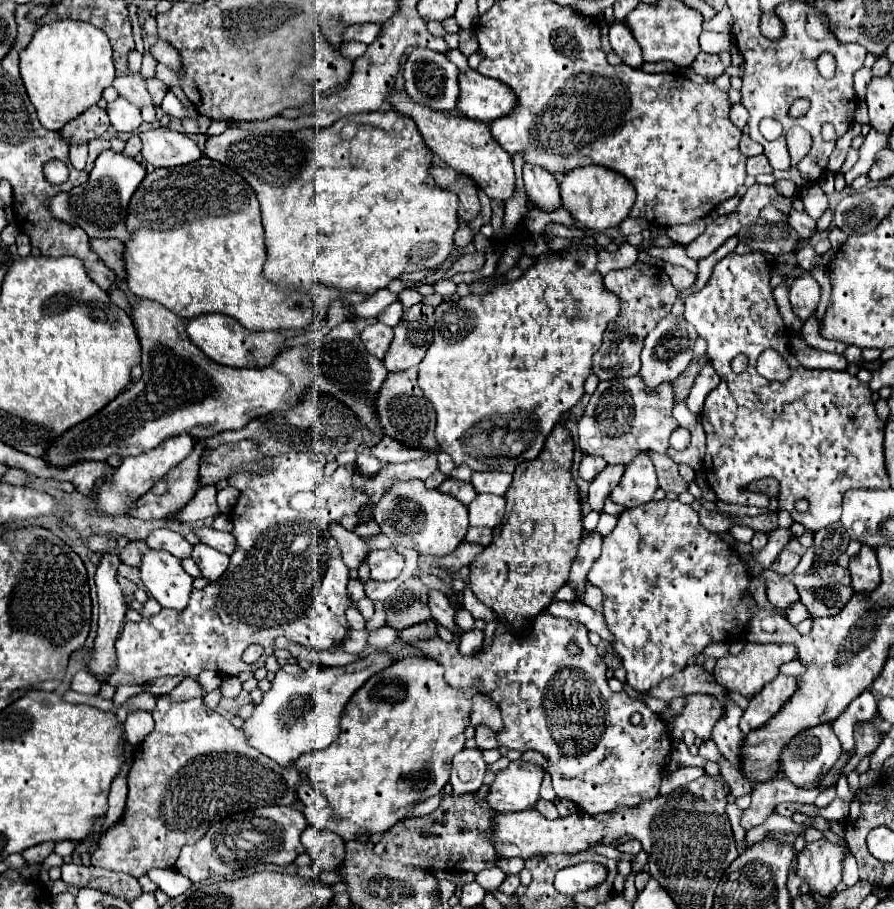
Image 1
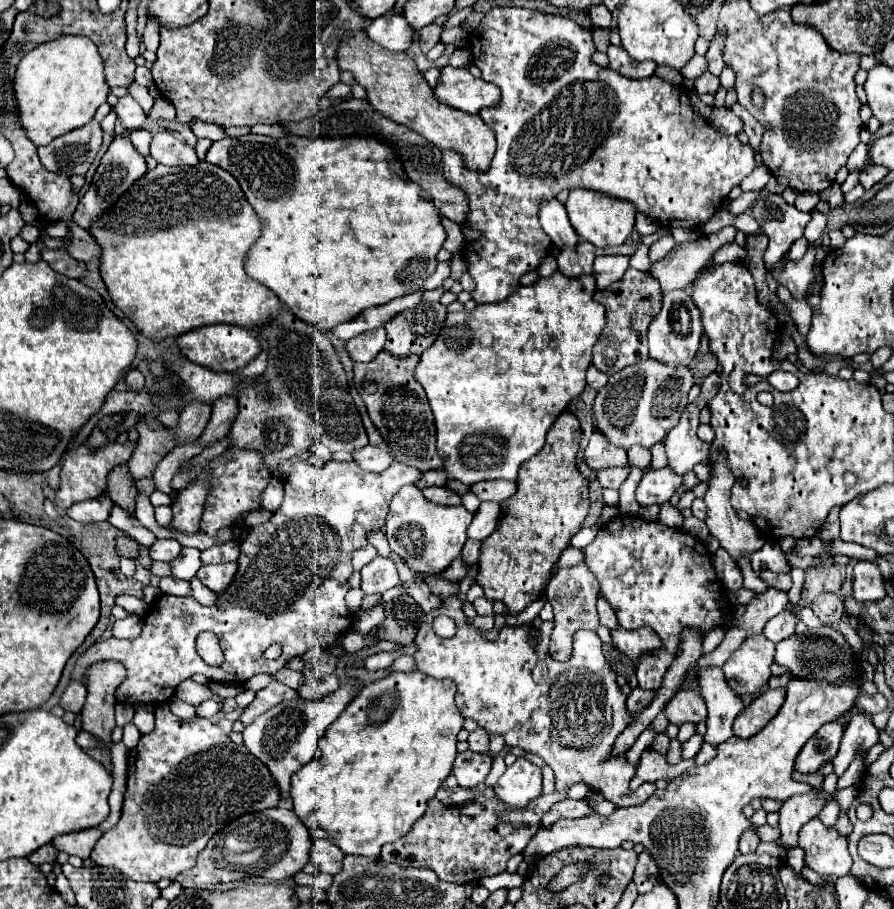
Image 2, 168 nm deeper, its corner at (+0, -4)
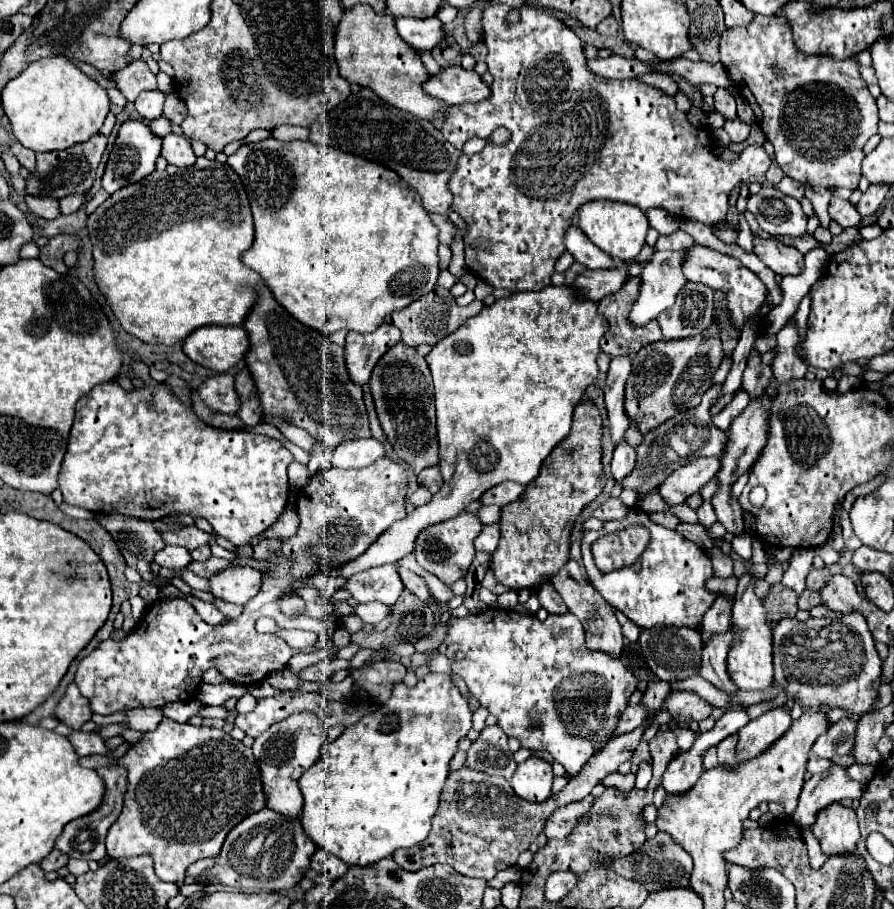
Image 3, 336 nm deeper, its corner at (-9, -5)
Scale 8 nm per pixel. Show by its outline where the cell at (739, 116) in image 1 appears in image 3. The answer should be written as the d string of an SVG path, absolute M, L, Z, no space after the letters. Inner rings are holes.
M738 117L732 119L732 121L726 121L726 123L724 123L724 129L726 129L726 133L730 135L730 139L732 139L734 143L744 141L744 139L748 137L748 133L750 133L750 125L744 123L744 121L740 121Z

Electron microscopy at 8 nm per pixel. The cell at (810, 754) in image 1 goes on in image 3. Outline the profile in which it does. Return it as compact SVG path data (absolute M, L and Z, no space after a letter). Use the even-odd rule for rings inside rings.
M844 717L836 723L832 723L828 727L828 731L824 735L820 735L816 739L816 743L812 745L812 751L816 757L824 757L824 759L832 759L834 755L838 755L838 749L844 749L844 755L850 753L852 745L854 745L854 729L856 729L856 719L854 717Z

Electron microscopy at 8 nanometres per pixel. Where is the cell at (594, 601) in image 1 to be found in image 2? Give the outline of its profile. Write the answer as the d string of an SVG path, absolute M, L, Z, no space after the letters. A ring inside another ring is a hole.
M599 598L599 600L597 600L597 608L599 608L599 618L601 618L601 624L603 624L603 626L607 626L609 630L619 628L617 616L615 616L613 608L605 602L605 598Z

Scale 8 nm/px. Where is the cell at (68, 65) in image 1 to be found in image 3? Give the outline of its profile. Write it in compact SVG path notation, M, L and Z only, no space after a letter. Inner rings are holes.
M56 55L32 61L18 77L10 79L2 91L2 107L12 123L16 139L32 151L60 151L88 141L100 131L110 99L106 89L82 73L68 57Z

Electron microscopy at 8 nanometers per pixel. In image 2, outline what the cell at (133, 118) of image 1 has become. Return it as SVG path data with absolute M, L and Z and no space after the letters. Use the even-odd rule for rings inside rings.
M123 96L119 98L119 104L115 106L117 110L117 118L125 124L125 128L131 132L131 130L139 130L143 126L143 122L147 120L143 108L137 104L137 100L133 96Z

